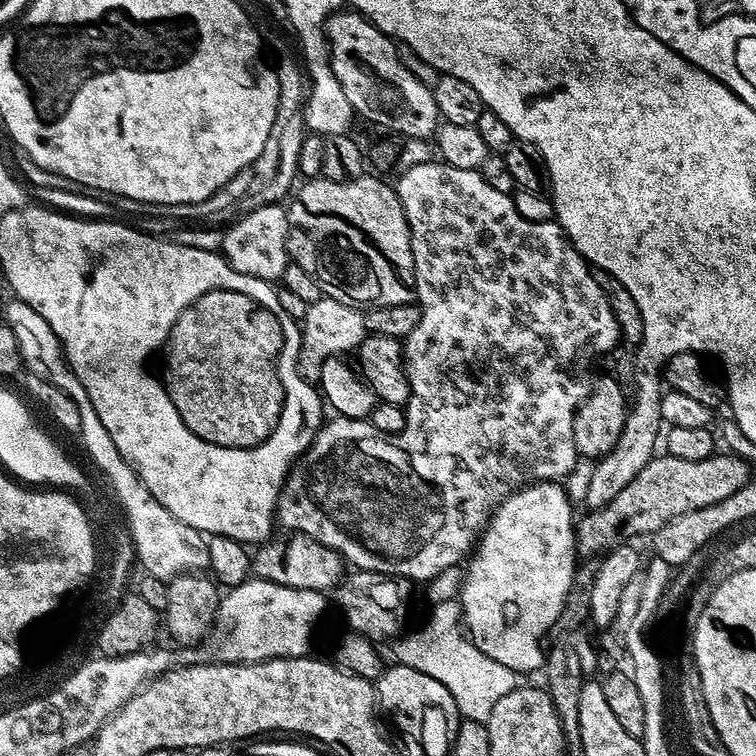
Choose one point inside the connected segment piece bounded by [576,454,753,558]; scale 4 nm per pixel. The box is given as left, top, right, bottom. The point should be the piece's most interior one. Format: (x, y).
(667, 487)

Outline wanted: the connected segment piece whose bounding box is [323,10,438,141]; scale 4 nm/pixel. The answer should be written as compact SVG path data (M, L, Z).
M339 10L333 12L323 25L324 36L328 42L331 53L332 72L341 83L342 93L350 102L355 115L365 116L372 124L381 124L384 128L393 128L395 135L400 138L420 139L427 141L436 131L438 113L434 94L429 85L421 82L415 74L408 69L403 59L396 57L397 41L390 39L382 30L378 30L365 17L355 10Z

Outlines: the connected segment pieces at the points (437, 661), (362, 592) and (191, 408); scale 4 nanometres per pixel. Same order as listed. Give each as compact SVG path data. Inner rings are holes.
M456 600L435 605L431 611L428 621L417 632L409 631L391 645L395 663L414 666L414 670L422 670L422 674L442 682L450 690L450 698L454 698L463 719L486 722L498 698L518 686L518 674L510 666L502 666L502 662L482 654L472 643L462 627L462 613Z
M352 570L340 581L334 597L336 596L336 604L340 607L345 622L348 623L345 625L351 631L362 634L373 642L388 639L391 641L405 631L404 623L408 620L408 599L412 596L411 587L413 588L413 585L407 579L398 576Z
M210 290L206 294L202 294L202 298L198 298L193 304L180 311L162 349L162 355L164 355L162 383L170 402L174 402L174 410L178 410L178 418L182 418L184 425L195 436L210 442L214 446L222 446L223 448L253 448L266 438L270 438L274 426L278 426L278 418L282 414L282 406L284 405L284 391L282 390L282 382L278 371L280 354L286 348L284 340L286 340L286 334L280 325L280 316L271 307L265 306L257 300L256 297L247 296L234 290Z

